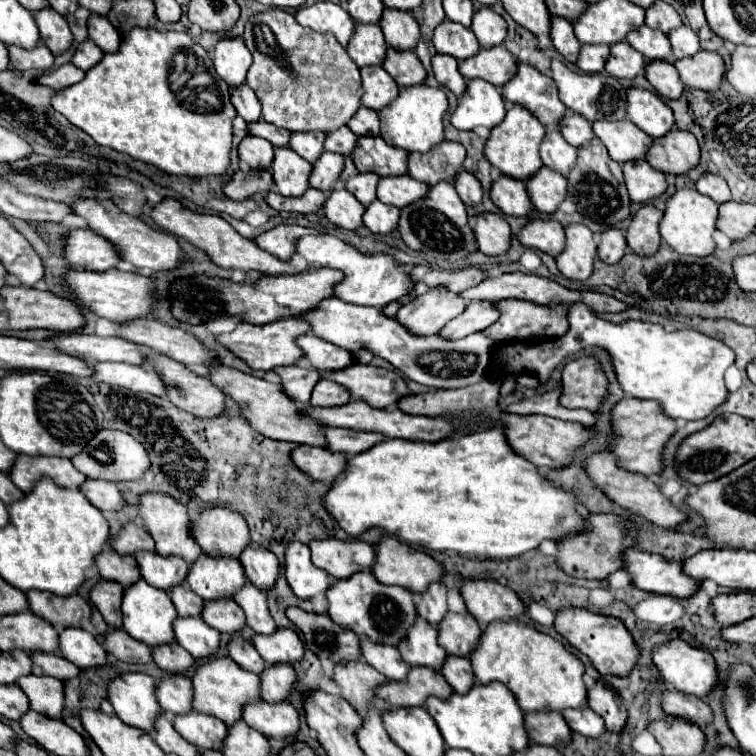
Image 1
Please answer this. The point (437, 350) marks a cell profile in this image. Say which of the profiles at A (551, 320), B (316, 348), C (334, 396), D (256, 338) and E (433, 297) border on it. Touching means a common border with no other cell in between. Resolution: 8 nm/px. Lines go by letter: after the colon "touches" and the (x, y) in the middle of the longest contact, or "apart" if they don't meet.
A: touches (491, 337)
B: touches (330, 342)
C: apart
D: touches (305, 321)
E: touches (412, 331)

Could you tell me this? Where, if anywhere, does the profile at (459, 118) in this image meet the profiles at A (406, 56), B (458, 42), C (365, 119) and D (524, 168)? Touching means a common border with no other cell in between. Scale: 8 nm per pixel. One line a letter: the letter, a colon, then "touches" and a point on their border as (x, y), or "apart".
A: apart
B: apart
C: apart
D: touches (500, 121)

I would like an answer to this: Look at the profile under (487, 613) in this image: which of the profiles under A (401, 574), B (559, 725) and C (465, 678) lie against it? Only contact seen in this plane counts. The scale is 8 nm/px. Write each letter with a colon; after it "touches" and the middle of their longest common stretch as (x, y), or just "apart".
A: apart
B: apart
C: apart

